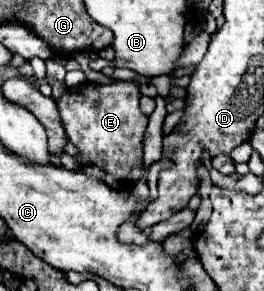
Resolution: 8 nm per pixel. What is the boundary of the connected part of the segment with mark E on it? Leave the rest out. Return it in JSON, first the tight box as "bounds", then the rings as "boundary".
{"bounds":[57,80,147,182],"boundary":[[[113,80],[111,84],[95,86],[81,84],[65,90],[57,98],[63,128],[67,138],[81,150],[81,164],[95,164],[101,170],[135,182],[143,172],[143,134],[147,128],[147,116],[139,108],[139,82],[135,80]]]}

